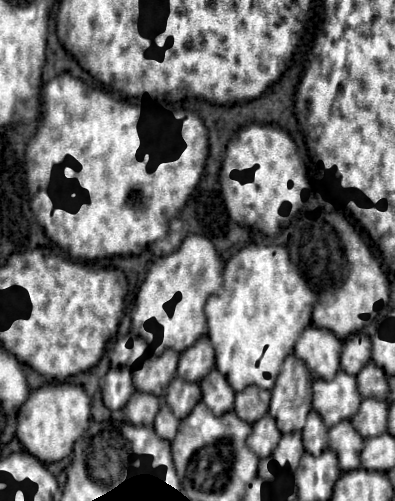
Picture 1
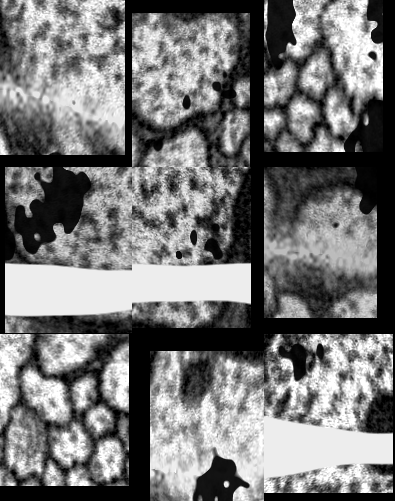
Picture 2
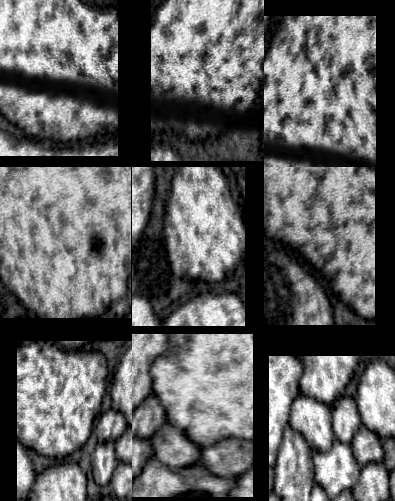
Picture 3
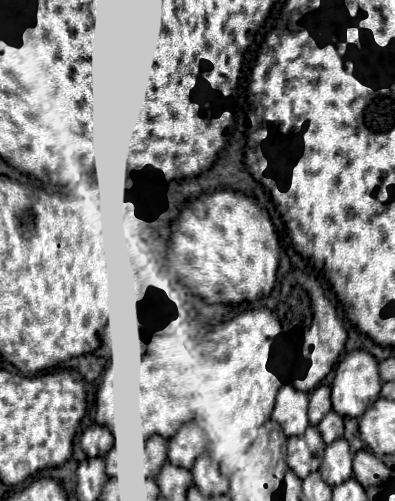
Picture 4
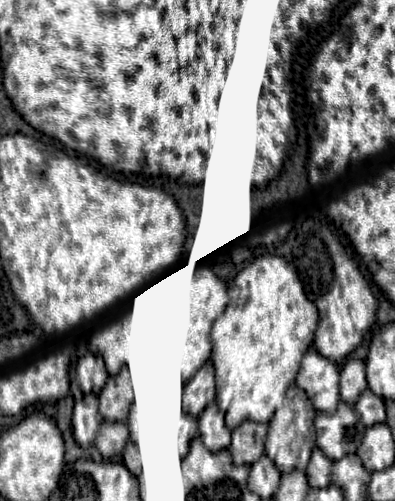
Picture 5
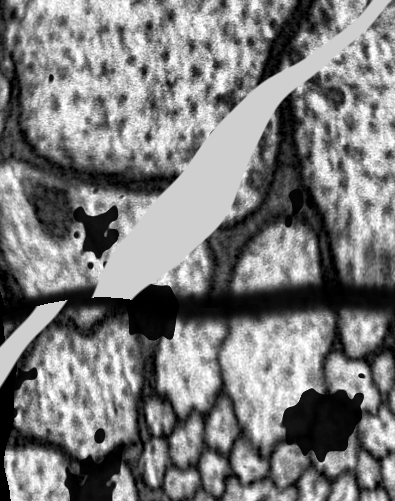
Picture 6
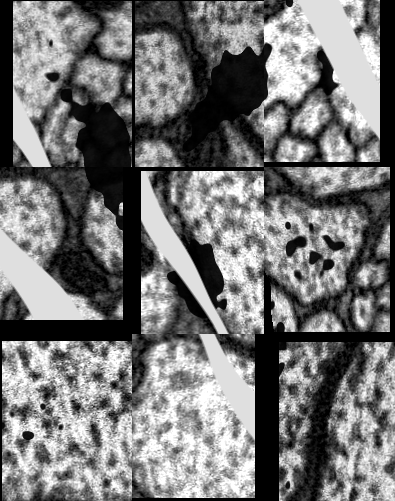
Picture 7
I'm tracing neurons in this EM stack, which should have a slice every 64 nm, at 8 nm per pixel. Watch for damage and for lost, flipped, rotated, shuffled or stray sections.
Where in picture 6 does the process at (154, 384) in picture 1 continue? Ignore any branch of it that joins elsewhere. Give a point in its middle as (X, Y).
(184, 446)

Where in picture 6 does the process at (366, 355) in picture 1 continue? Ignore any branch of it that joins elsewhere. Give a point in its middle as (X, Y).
(386, 374)

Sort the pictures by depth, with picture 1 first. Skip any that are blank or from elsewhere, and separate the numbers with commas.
1, 3, 7, 5, 4, 2, 6

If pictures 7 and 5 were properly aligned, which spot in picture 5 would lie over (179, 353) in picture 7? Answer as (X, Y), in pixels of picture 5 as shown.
(23, 151)

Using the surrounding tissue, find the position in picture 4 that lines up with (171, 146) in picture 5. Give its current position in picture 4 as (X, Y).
(135, 149)

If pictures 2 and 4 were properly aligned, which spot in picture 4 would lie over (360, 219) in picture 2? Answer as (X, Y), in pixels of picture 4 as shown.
(246, 216)

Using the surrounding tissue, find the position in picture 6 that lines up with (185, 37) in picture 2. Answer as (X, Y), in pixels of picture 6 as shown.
(90, 356)

